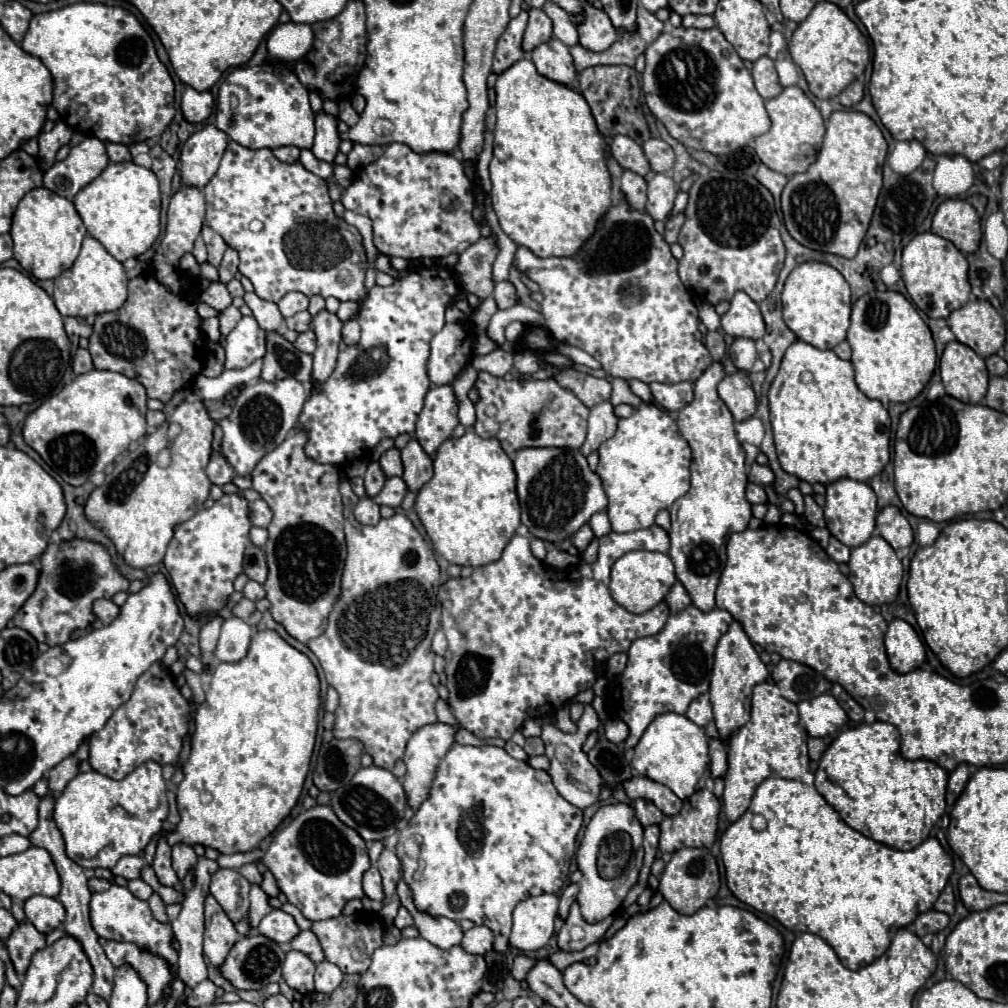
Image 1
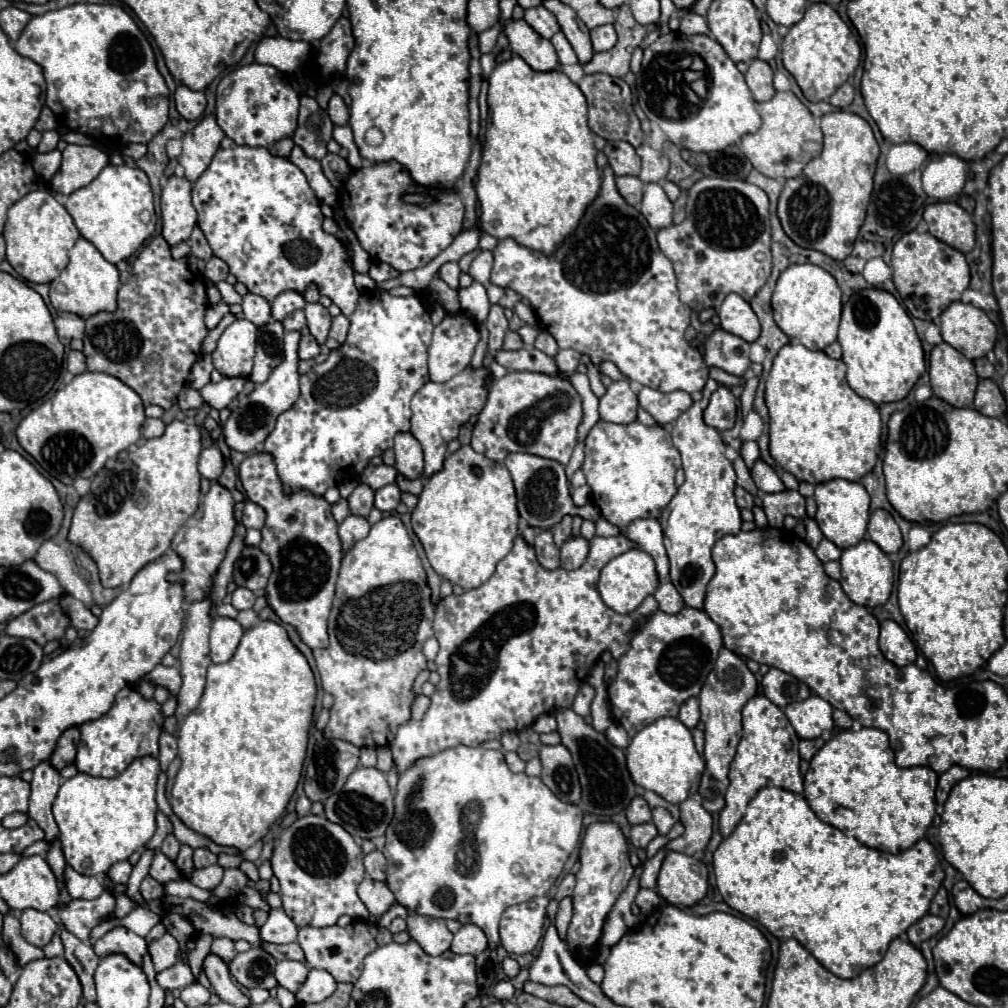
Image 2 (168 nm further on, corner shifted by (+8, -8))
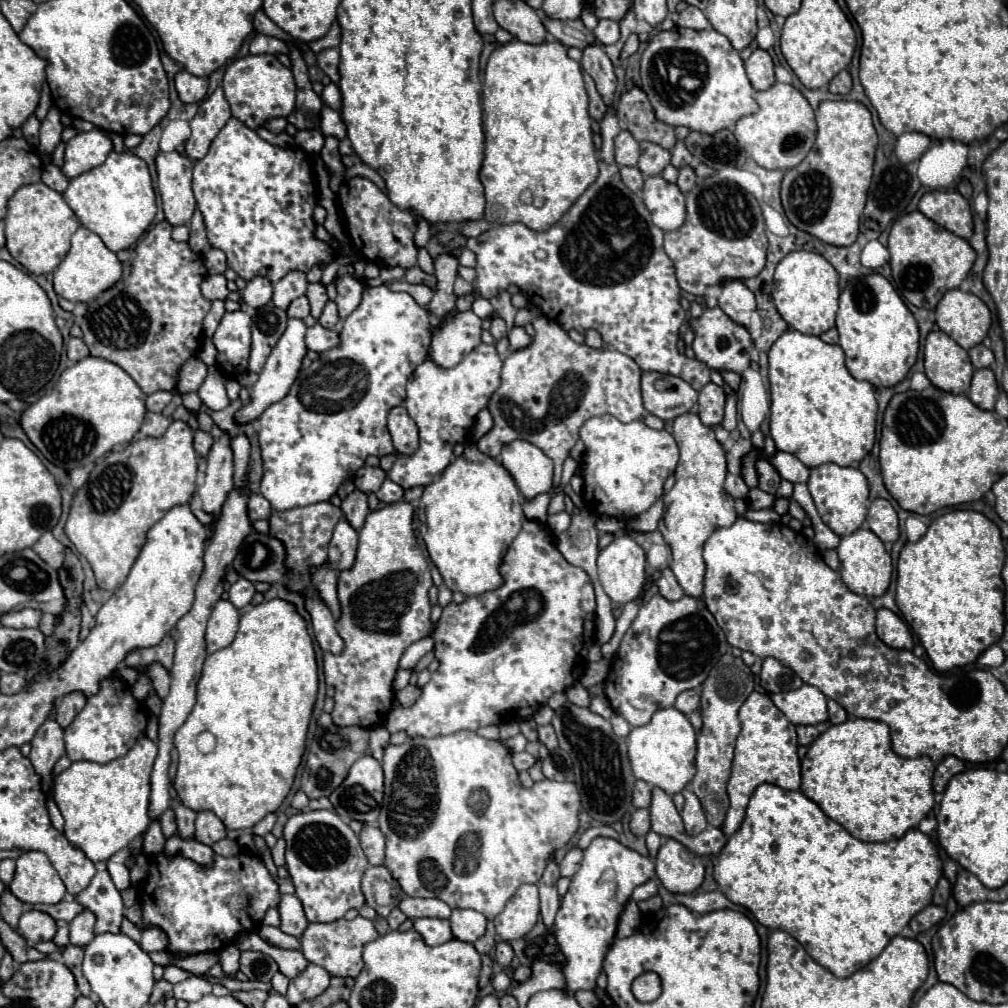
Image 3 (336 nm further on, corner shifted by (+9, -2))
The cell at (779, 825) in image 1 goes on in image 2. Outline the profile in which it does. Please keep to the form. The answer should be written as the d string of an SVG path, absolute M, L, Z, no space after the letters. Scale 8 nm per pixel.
M766 786L762 788L748 804L748 810L746 810L746 816L742 818L742 822L736 826L736 830L726 838L722 840L722 844L718 846L718 850L713 854L713 869L716 874L716 886L724 902L738 910L740 914L760 922L772 936L776 938L794 938L798 940L826 970L830 970L834 976L838 978L854 978L858 976L862 970L866 968L872 968L874 964L878 964L882 958L884 958L884 952L888 950L888 944L898 938L900 934L904 934L916 920L920 920L928 908L930 908L930 902L932 898L936 896L942 880L944 880L944 870L940 866L940 860L938 860L938 854L934 850L934 846L922 838L918 840L912 848L900 852L900 854L884 854L880 850L874 850L874 848L868 848L864 844L860 844L856 838L840 832L838 828L822 822L808 806L806 798L800 796L800 794L794 794L794 792L788 792L784 788L776 788L776 786Z

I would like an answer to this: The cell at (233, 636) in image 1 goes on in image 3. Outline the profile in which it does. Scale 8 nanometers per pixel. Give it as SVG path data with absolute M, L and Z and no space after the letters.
M219 600L207 622L207 634L205 634L207 654L213 654L229 646L237 634L237 628L239 628L239 610L231 602Z

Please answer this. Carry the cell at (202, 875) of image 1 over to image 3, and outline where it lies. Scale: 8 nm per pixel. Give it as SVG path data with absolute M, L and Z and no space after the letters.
M199 812L195 820L195 840L207 846L213 846L221 838L227 836L223 822L213 812Z

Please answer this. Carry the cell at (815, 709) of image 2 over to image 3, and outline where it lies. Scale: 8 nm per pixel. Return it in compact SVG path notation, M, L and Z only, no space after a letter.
M803 684L791 692L771 694L771 700L795 726L815 726L827 720L827 698L815 686Z

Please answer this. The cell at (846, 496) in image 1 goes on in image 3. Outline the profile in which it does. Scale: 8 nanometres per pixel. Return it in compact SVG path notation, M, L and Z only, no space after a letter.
M823 464L811 470L811 478L807 482L807 488L813 496L813 502L817 506L819 516L823 518L823 522L837 534L837 536L849 536L853 534L857 528L861 528L861 524L865 522L867 516L867 498L869 498L869 484L867 478L863 476L861 470L857 468L843 468L837 464Z

